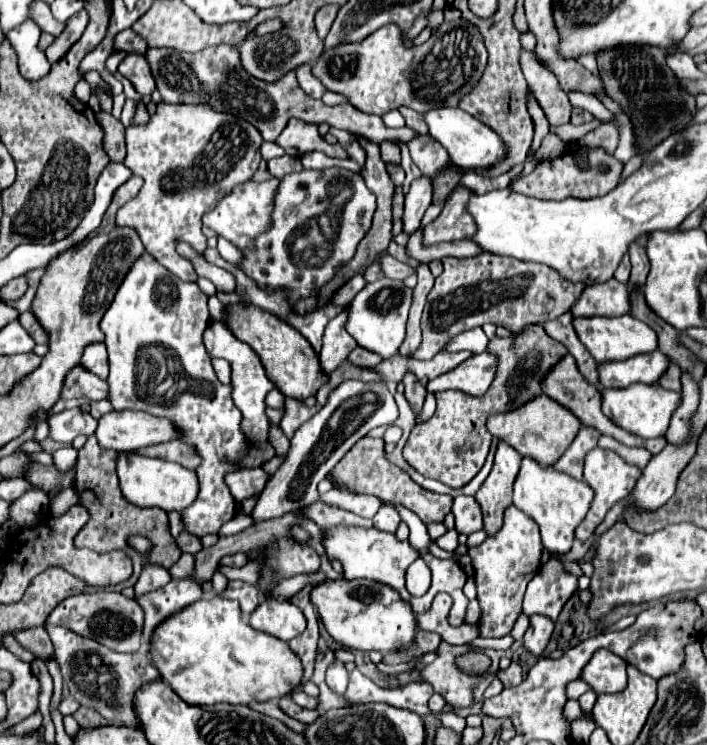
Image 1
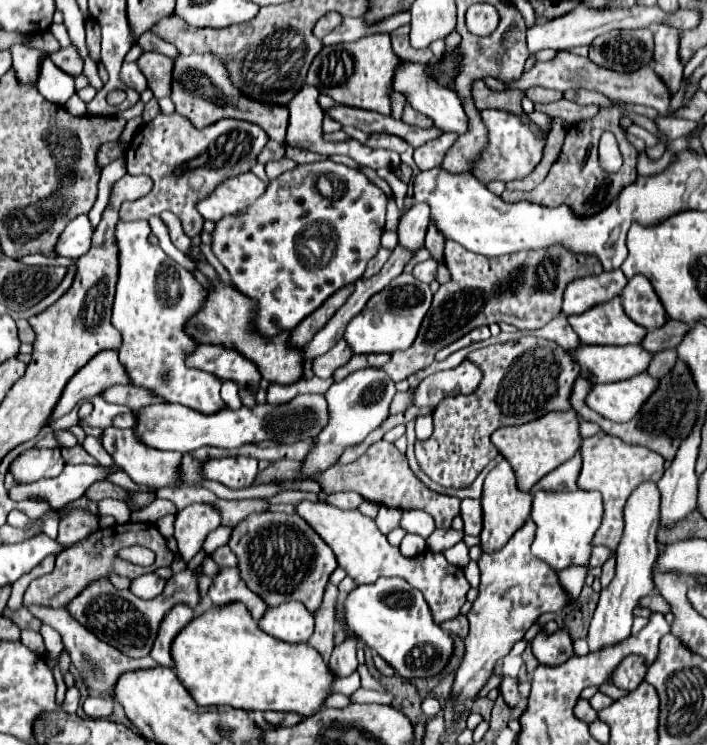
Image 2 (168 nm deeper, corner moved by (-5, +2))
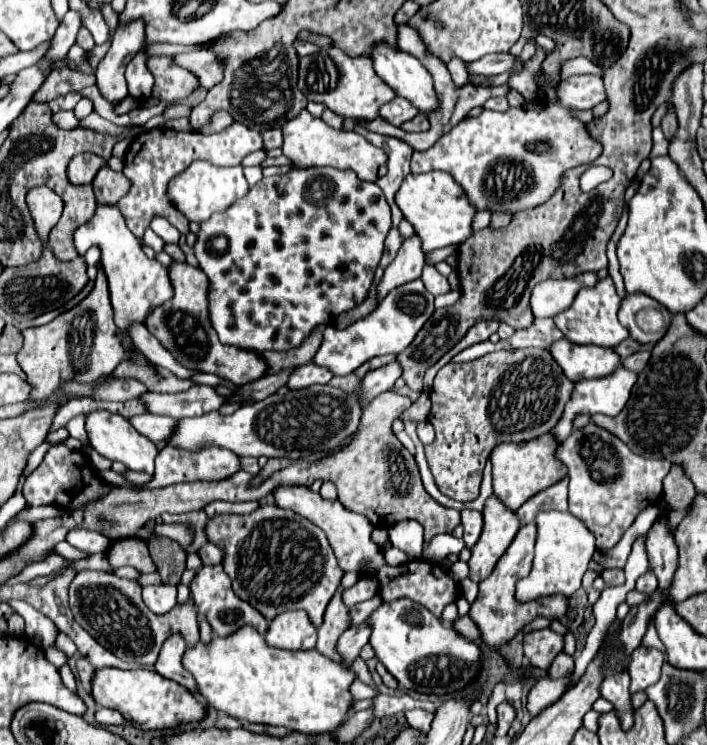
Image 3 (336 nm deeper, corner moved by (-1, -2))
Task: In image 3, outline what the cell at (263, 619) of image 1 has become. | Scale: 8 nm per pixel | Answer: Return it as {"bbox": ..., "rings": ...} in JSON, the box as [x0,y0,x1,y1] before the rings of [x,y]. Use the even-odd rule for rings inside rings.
{"bbox":[265,610,317,650],"rings":[[[303,610],[283,612],[269,624],[265,640],[273,648],[311,650],[317,644],[317,628]]]}

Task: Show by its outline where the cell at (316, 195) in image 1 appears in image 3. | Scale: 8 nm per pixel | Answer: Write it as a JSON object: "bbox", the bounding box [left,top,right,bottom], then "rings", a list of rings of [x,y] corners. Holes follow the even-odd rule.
{"bbox":[193,166,391,354],"rings":[[[331,166],[325,168],[307,168],[307,170],[291,170],[283,176],[271,176],[271,178],[263,178],[261,182],[257,182],[255,186],[249,188],[249,192],[235,200],[225,212],[221,214],[213,214],[209,220],[201,222],[201,228],[197,232],[197,242],[193,246],[195,258],[199,262],[199,268],[207,274],[209,278],[209,322],[215,328],[219,340],[223,344],[229,346],[237,346],[241,350],[253,350],[257,354],[265,352],[265,350],[277,350],[277,352],[285,352],[285,350],[293,350],[297,348],[305,338],[309,338],[309,334],[325,324],[333,324],[335,318],[343,312],[353,310],[355,306],[359,306],[361,302],[365,302],[365,298],[369,296],[371,284],[373,284],[373,276],[375,276],[375,268],[379,266],[379,260],[383,256],[383,242],[387,232],[391,230],[391,210],[389,204],[381,192],[381,188],[373,182],[363,182],[357,178],[357,174],[351,174],[349,170],[335,170]]]}

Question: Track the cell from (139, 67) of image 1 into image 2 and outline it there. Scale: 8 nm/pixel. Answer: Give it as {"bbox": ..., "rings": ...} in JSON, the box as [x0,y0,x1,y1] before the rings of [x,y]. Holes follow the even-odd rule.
{"bbox":[137,52,171,98],"rings":[[[143,52],[137,60],[139,70],[145,74],[149,90],[155,98],[165,98],[171,94],[171,58],[159,52]]]}

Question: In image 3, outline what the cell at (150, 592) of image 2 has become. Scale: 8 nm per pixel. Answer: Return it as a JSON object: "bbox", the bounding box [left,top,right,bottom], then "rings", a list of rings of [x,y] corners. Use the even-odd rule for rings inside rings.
{"bbox":[143,586,177,614],"rings":[[[145,586],[143,588],[143,602],[155,614],[167,614],[177,602],[177,588],[175,586]]]}

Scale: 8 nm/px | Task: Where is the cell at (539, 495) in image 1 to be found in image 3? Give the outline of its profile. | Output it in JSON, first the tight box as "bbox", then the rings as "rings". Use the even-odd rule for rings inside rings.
{"bbox":[517,512,595,602],"rings":[[[539,512],[537,514],[537,544],[533,568],[527,578],[517,582],[517,602],[531,602],[551,594],[563,594],[569,598],[581,588],[581,578],[587,572],[587,564],[595,552],[595,536],[569,512]]]}

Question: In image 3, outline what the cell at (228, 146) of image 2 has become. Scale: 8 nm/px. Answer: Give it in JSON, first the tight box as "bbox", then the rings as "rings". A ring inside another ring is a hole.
{"bbox":[119,122,263,240],"rings":[[[233,122],[231,126],[223,128],[219,134],[199,134],[199,132],[177,132],[171,128],[155,128],[141,132],[139,136],[133,138],[131,148],[125,156],[125,168],[123,174],[131,180],[129,192],[119,200],[119,210],[129,226],[129,230],[143,240],[143,232],[149,226],[153,216],[163,216],[167,218],[181,234],[187,234],[189,220],[183,220],[183,216],[171,206],[167,200],[167,184],[171,178],[175,178],[179,172],[183,172],[193,160],[207,160],[217,166],[237,166],[241,160],[255,152],[263,150],[263,140],[261,134],[243,126],[241,122]]]}

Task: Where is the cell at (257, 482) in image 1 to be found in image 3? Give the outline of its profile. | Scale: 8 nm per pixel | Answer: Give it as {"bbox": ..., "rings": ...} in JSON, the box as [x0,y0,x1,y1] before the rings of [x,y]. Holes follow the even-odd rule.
{"bbox":[143,446,239,488],"rings":[[[165,446],[155,460],[155,474],[149,484],[143,484],[143,488],[161,488],[161,486],[171,486],[171,484],[181,484],[181,482],[195,482],[195,480],[215,480],[215,478],[227,478],[227,474],[239,472],[239,460],[235,454],[229,450],[211,446],[205,450],[181,450],[177,446]]]}

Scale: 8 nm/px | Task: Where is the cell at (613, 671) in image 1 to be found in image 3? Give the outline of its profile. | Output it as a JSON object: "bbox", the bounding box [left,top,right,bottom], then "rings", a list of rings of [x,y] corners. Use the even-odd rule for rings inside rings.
{"bbox":[629,646,665,694],"rings":[[[639,646],[629,662],[631,676],[631,694],[641,692],[655,684],[661,678],[661,666],[665,662],[665,654],[657,648]]]}

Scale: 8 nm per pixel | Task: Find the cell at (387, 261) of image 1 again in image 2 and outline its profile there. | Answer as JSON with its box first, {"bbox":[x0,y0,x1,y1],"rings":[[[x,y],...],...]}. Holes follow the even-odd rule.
{"bbox":[413,259,437,284],"rings":[[[428,259],[413,266],[413,276],[417,280],[429,284],[431,280],[435,280],[435,270],[437,270],[437,264],[433,259]]]}

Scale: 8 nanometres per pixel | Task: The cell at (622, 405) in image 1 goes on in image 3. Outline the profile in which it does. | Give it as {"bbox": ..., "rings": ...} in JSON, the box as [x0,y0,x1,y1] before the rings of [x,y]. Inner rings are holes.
{"bbox":[551,368,637,442],"rings":[[[619,368],[615,370],[613,374],[609,376],[603,376],[603,378],[593,378],[593,380],[579,380],[575,382],[573,386],[573,394],[571,394],[571,400],[567,402],[565,406],[565,414],[563,418],[557,422],[555,430],[551,430],[551,436],[555,438],[555,442],[563,442],[563,438],[567,438],[567,434],[573,430],[573,418],[577,414],[607,414],[607,416],[615,416],[623,410],[623,406],[627,404],[629,400],[629,394],[631,394],[631,388],[635,384],[635,378],[637,374],[627,370],[627,368]]]}

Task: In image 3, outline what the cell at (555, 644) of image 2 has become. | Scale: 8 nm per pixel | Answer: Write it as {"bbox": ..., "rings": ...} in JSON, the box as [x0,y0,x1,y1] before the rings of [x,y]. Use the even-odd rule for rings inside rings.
{"bbox":[549,652,575,678],"rings":[[[561,652],[561,654],[553,660],[551,670],[549,670],[549,676],[551,676],[551,678],[565,678],[565,676],[569,676],[569,674],[573,672],[573,666],[575,666],[573,658],[567,656],[565,652]]]}

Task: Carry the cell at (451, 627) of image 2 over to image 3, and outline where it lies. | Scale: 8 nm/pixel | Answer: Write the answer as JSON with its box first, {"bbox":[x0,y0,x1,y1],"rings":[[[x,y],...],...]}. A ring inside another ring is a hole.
{"bbox":[455,616,481,642],"rings":[[[469,616],[459,618],[459,620],[455,622],[455,630],[457,630],[459,634],[463,634],[467,640],[473,640],[473,642],[479,642],[479,640],[481,640],[481,632],[479,632],[477,624],[475,624]]]}

